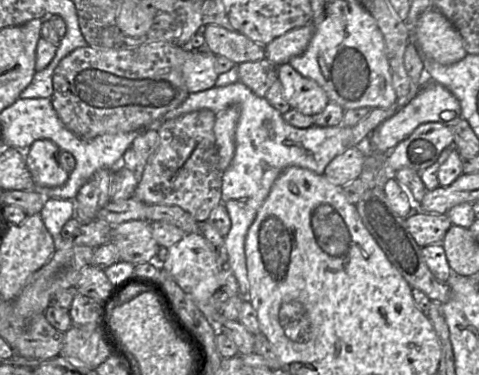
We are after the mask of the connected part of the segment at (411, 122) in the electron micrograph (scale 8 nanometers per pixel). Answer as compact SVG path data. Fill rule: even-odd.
M430 81L389 119L385 120L370 136L370 148L387 154L401 141L406 139L417 127L428 122L439 122L453 127L462 119L458 99L443 85Z

